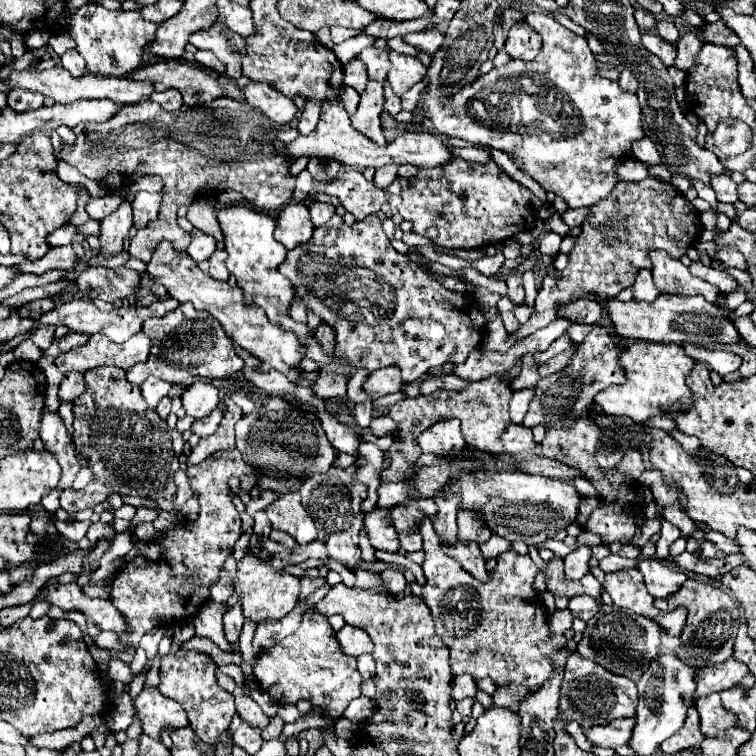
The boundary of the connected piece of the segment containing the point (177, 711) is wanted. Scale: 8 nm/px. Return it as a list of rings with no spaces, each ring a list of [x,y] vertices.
[[[142,690],[136,698],[138,718],[142,720],[142,730],[146,736],[160,740],[160,732],[164,728],[182,728],[188,724],[188,716],[184,708],[160,694],[158,690]]]

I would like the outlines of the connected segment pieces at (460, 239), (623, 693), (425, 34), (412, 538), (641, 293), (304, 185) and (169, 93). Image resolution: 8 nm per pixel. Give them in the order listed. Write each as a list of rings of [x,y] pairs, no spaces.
[[[456,158],[440,168],[420,170],[412,180],[408,190],[402,190],[402,204],[400,214],[404,220],[414,224],[412,232],[432,240],[444,248],[486,248],[494,242],[502,242],[512,238],[518,232],[526,232],[532,228],[534,214],[530,206],[530,190],[506,176],[494,162],[490,164],[476,164],[462,158]]]
[[[572,652],[564,666],[558,716],[564,728],[570,722],[578,722],[582,730],[596,728],[598,724],[608,724],[618,718],[634,718],[636,716],[636,684],[624,676],[608,672],[606,668],[590,660],[584,660],[578,652]]]
[[[428,28],[428,30],[404,36],[406,44],[412,44],[414,48],[418,48],[420,52],[426,52],[426,54],[434,54],[442,46],[442,40],[444,40],[444,34],[436,28]]]
[[[410,532],[408,536],[400,534],[398,540],[400,540],[400,546],[402,546],[406,552],[422,550],[422,536],[420,536],[420,532]]]
[[[640,270],[636,274],[636,280],[632,284],[632,298],[634,300],[644,300],[644,302],[652,302],[660,292],[654,288],[652,284],[652,272],[650,270]]]
[[[307,169],[298,174],[298,176],[296,177],[295,192],[293,194],[294,202],[298,203],[301,201],[301,199],[305,198],[305,195],[309,195],[309,192],[312,188],[313,180],[313,177],[310,175]]]
[[[164,90],[160,94],[152,94],[152,102],[158,102],[164,110],[178,110],[184,104],[178,90]]]

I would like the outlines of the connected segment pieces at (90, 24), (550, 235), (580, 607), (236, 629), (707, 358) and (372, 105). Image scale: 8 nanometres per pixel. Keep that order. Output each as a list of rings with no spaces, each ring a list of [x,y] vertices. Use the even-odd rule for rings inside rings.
[[[84,4],[68,16],[68,34],[76,42],[76,52],[86,60],[86,68],[96,76],[126,76],[142,66],[144,48],[156,36],[157,25],[147,22],[138,10],[106,10],[100,4]]]
[[[544,232],[544,234],[540,236],[540,240],[538,240],[538,250],[540,250],[540,254],[554,256],[554,254],[558,254],[558,250],[560,250],[560,242],[562,242],[562,238],[560,238],[558,234],[554,234],[554,232]]]
[[[576,596],[570,600],[568,608],[572,610],[572,614],[584,622],[588,622],[596,612],[598,612],[598,602],[590,596]]]
[[[230,608],[224,614],[224,632],[226,632],[226,640],[230,644],[234,644],[238,640],[240,630],[242,630],[242,622],[244,622],[244,616],[242,616],[240,608]]]
[[[686,344],[684,352],[694,358],[696,362],[706,362],[714,372],[718,372],[720,376],[726,376],[734,370],[740,368],[742,358],[730,350],[722,350],[722,348],[700,348],[696,344]]]
[[[368,82],[366,90],[360,94],[362,100],[358,104],[358,112],[350,118],[352,126],[368,136],[370,140],[376,140],[376,144],[384,146],[388,144],[382,126],[380,126],[380,112],[384,108],[384,96],[382,96],[382,84],[380,82]]]

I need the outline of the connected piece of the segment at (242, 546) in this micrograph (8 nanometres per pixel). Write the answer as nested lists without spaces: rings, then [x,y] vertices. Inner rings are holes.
[[[250,528],[250,530],[242,534],[239,540],[236,542],[233,549],[233,557],[235,558],[236,562],[241,561],[246,555],[249,554],[247,546],[250,537],[252,535],[252,532],[253,532],[253,528]]]

